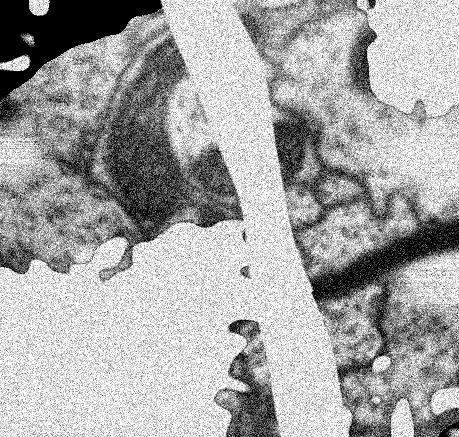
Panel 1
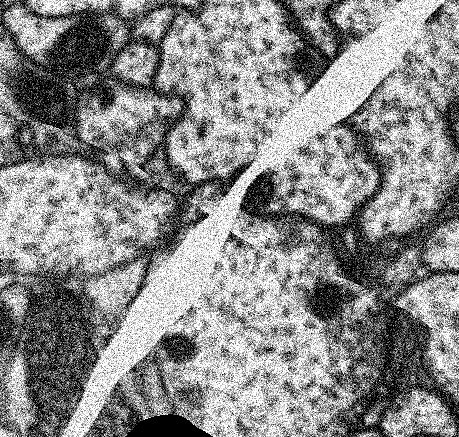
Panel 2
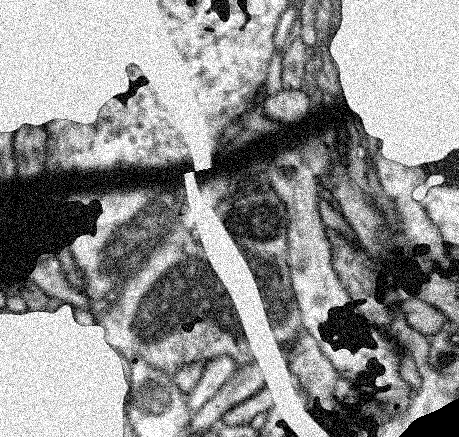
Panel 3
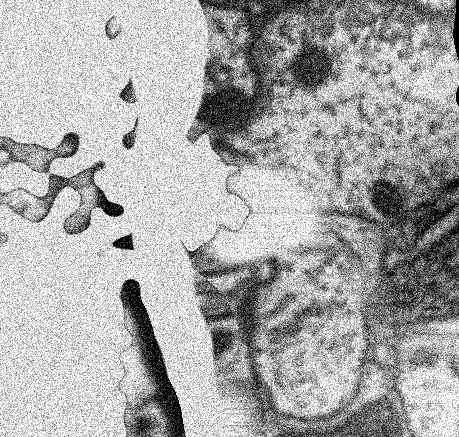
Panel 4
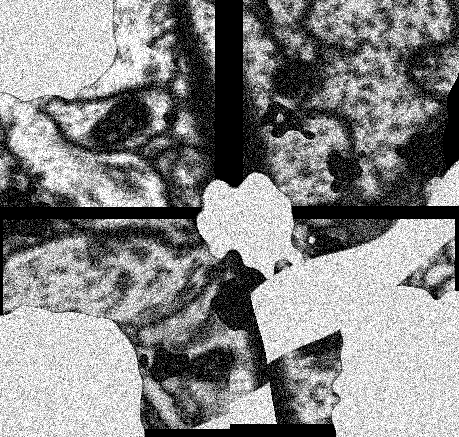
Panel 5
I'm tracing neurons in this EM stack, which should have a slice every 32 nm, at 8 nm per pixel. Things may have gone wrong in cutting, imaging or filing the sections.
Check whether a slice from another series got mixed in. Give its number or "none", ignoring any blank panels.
3

